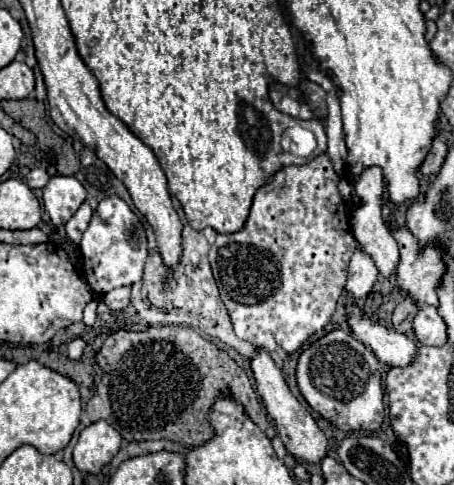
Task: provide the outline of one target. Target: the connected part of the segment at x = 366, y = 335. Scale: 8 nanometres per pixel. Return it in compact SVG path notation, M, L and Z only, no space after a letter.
M356 303L346 305L346 313L348 313L350 333L366 347L370 347L382 363L392 367L406 367L410 361L414 361L416 353L414 339L400 335L388 327L380 327Z

